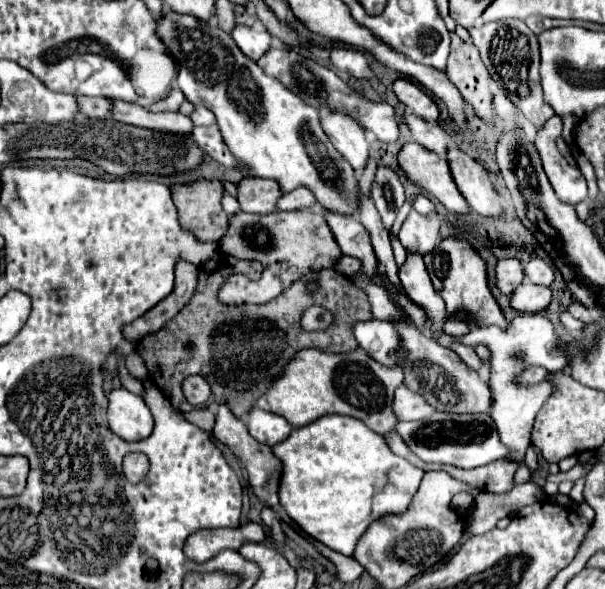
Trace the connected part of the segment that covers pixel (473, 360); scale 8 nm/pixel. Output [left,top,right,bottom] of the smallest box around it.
[451,344,487,370]

